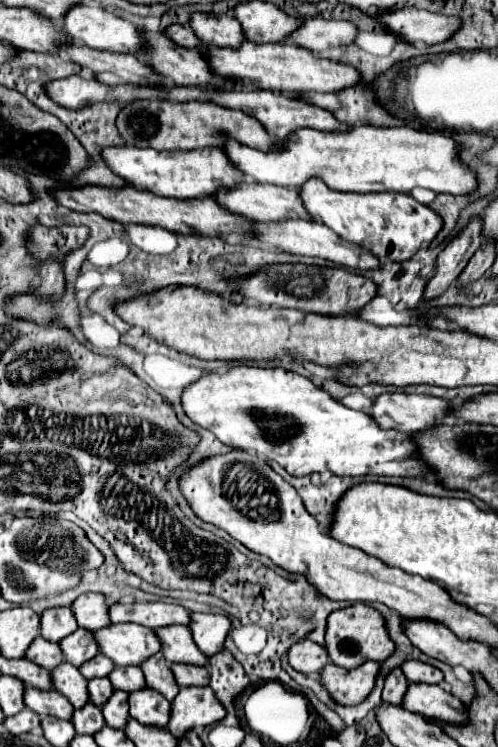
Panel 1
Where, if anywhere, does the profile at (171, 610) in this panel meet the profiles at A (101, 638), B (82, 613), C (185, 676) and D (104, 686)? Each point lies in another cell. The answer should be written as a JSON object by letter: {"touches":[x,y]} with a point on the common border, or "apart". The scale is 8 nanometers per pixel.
{"A":{"touches":[133,622]},"B":{"touches":[108,614]},"C":"apart","D":"apart"}

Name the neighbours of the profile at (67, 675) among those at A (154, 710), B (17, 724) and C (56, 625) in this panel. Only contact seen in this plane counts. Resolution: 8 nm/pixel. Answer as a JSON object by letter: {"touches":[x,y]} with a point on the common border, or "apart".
{"A":"apart","B":"apart","C":"apart"}

